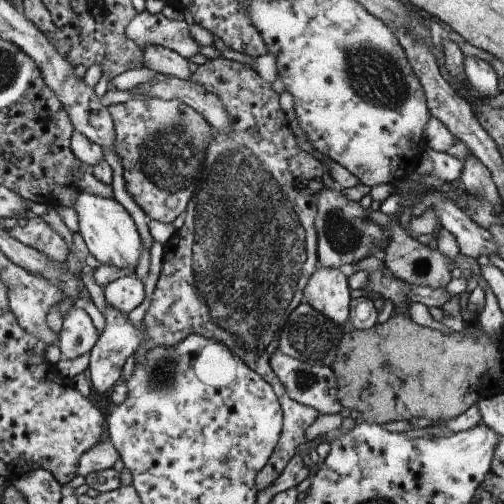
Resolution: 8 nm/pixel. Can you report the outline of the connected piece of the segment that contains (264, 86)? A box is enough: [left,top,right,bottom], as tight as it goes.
[135,57,325,489]

